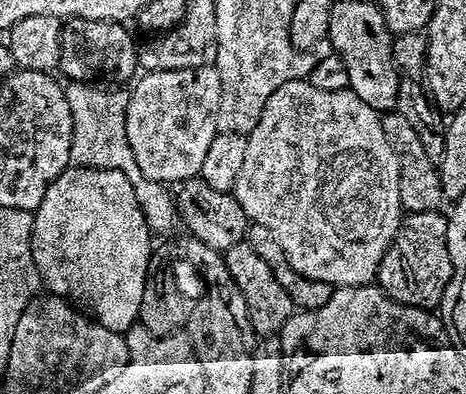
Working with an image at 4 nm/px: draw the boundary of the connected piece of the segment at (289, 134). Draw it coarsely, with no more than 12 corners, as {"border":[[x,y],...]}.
{"border":[[353,90],[273,92],[232,194],[299,275],[377,280],[399,159]]}

